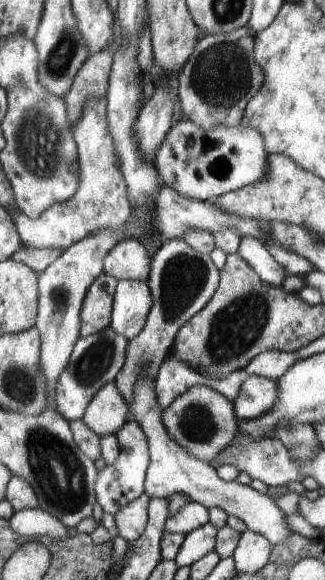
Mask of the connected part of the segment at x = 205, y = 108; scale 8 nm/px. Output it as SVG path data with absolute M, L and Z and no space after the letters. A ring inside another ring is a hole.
M246 24L229 33L201 34L188 62L184 63L184 68L177 76L175 94L178 94L178 98L180 98L184 115L202 129L207 131L220 125L237 127L241 124L248 101L256 96L263 82L264 73L255 61L253 36Z

